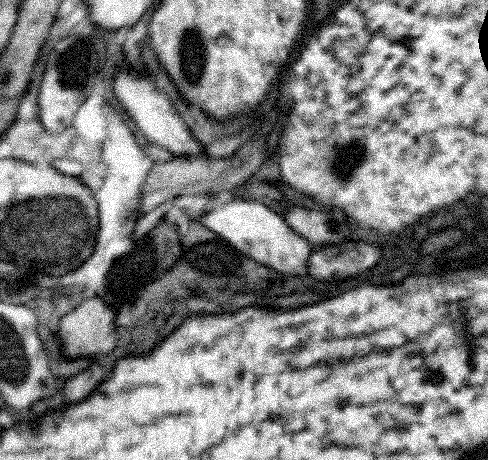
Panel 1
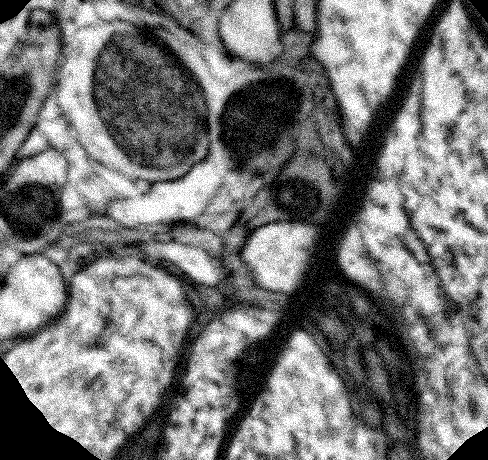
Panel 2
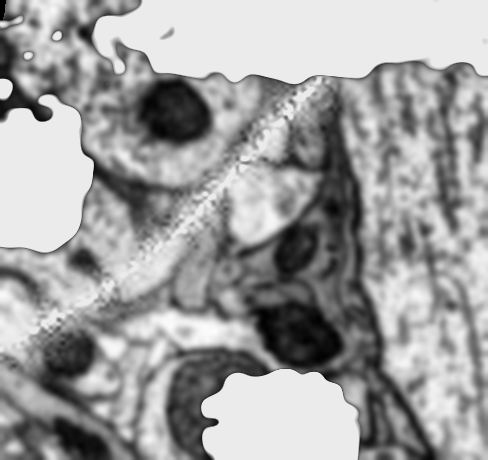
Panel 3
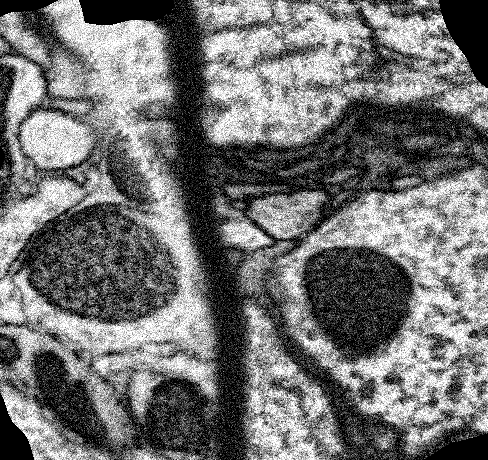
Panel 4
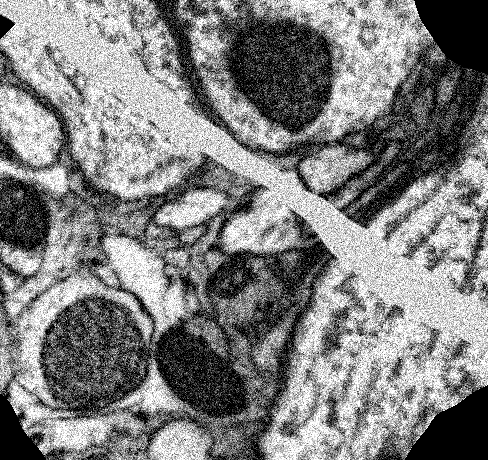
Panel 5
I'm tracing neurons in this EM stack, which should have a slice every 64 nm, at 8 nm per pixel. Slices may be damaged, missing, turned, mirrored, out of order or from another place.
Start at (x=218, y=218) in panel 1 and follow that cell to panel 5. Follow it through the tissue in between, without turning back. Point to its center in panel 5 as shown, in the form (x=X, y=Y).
(x=265, y=223)

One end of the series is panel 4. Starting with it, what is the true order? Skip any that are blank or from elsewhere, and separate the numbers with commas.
4, 5, 2, 3, 1

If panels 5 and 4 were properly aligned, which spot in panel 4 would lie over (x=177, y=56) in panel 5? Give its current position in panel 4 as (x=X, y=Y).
(x=310, y=383)

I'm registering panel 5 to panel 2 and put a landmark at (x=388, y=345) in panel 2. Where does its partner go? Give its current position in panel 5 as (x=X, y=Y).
(x=446, y=119)

